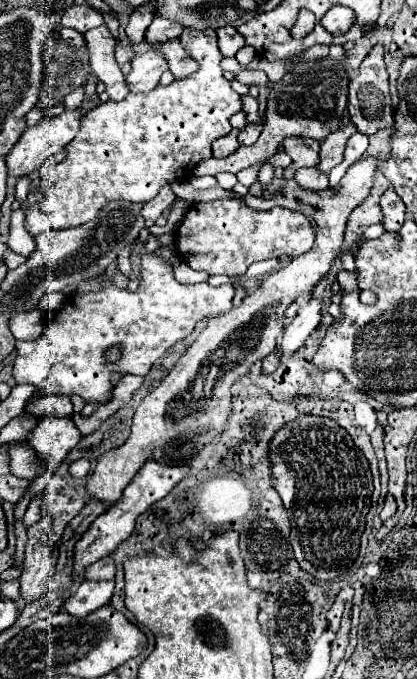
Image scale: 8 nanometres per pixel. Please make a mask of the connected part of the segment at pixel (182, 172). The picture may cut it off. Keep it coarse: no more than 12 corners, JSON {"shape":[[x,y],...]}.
{"shape":[[212,29],[196,73],[100,103],[42,182],[52,229],[148,203],[232,131]]}

